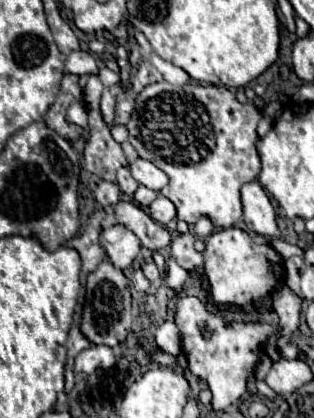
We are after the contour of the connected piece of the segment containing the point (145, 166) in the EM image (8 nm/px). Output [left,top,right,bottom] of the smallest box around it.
[129,159,169,193]

